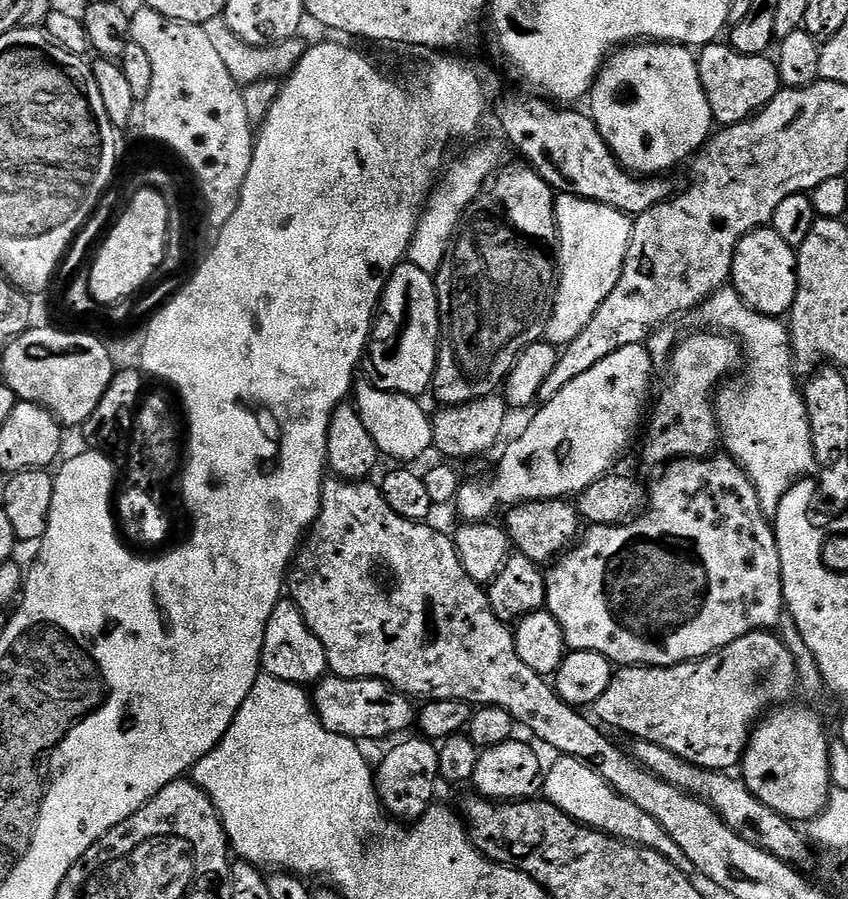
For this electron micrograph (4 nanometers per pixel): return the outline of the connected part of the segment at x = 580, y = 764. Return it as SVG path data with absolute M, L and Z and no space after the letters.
M557 755L555 759L547 769L542 789L543 795L551 804L558 806L579 823L588 820L615 832L624 832L625 836L633 839L634 844L642 844L645 848L655 848L657 852L667 853L673 847L672 839L664 832L662 826L650 814L640 810L634 802L628 802L626 798L619 796L589 761L561 755Z

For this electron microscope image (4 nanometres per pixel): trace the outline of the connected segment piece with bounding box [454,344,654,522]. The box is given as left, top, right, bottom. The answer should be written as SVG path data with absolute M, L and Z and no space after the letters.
M631 344L610 354L610 358L602 358L598 366L590 366L590 370L574 378L570 386L558 390L554 398L543 401L540 407L544 408L535 409L536 417L525 426L524 433L517 440L510 441L508 449L501 454L496 464L496 473L481 484L461 483L454 501L454 509L461 516L459 519L464 522L488 522L495 517L492 516L495 512L503 513L515 504L525 504L531 500L572 498L585 492L598 478L609 475L615 469L612 467L616 459L631 446L636 431L637 436L641 431L650 404L648 391L652 388L652 371L654 365L647 347L644 344Z

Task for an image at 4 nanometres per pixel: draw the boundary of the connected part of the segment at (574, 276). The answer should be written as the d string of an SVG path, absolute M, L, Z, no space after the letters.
M560 194L556 196L556 227L560 229L558 245L558 283L556 286L556 305L548 323L547 343L563 346L574 342L582 330L594 318L598 306L610 298L610 290L618 286L618 278L622 278L622 266L626 262L626 254L632 237L632 220L616 208L599 204L593 200L583 200L580 196Z

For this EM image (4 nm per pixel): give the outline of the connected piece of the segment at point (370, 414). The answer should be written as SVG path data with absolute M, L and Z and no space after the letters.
M370 382L363 383L355 385L354 403L362 418L362 426L366 426L370 438L374 438L374 446L378 446L381 457L388 459L389 456L390 459L396 460L392 462L412 462L408 460L416 460L424 451L432 448L432 421L429 413L424 413L424 408L420 405L421 401L417 397L378 390Z

